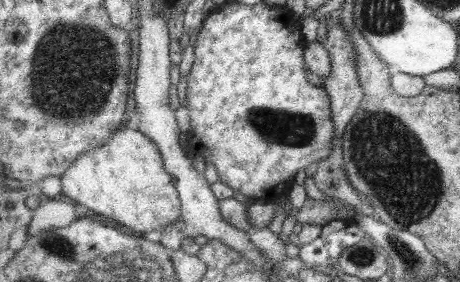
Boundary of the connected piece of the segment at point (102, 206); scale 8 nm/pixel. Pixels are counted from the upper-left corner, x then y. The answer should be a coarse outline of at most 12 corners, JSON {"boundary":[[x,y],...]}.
{"boundary":[[120,126],[59,177],[144,235],[180,217],[156,144]]}

